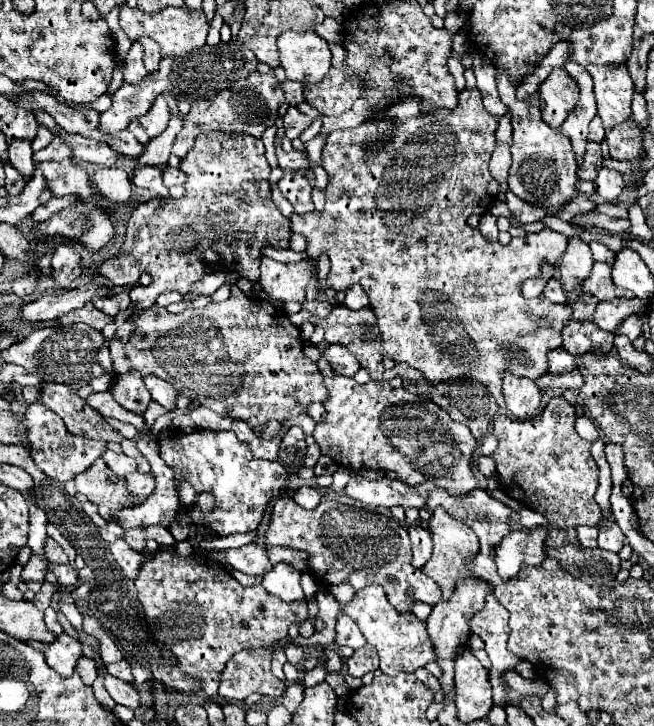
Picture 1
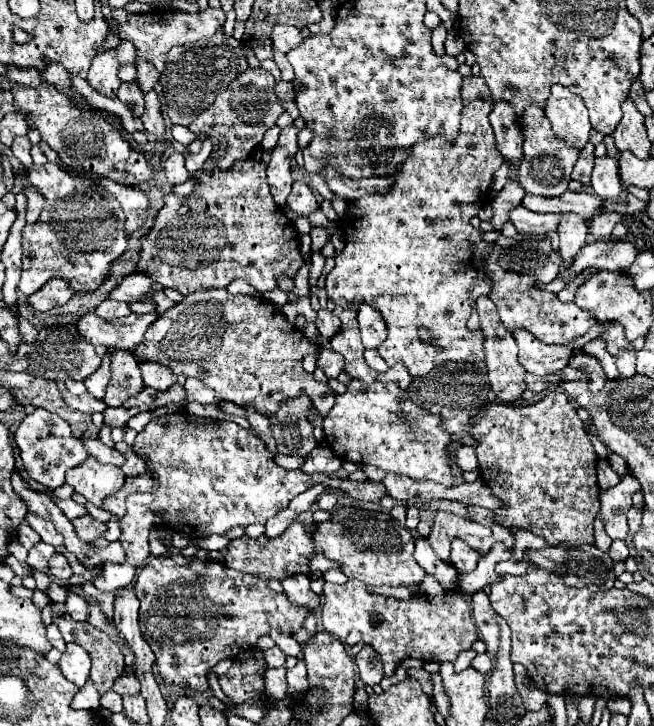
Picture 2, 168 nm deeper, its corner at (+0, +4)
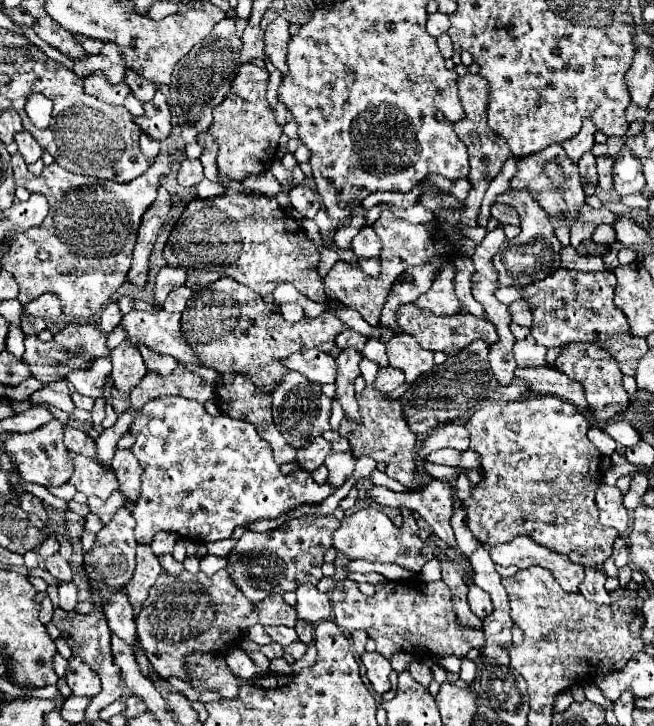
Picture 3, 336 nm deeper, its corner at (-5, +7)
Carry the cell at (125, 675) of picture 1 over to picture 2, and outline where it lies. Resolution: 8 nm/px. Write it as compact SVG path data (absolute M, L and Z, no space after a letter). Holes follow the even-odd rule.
M123 673L117 677L113 689L119 695L127 695L127 693L135 695L135 693L139 693L139 681L137 681L137 677L133 677L133 673Z

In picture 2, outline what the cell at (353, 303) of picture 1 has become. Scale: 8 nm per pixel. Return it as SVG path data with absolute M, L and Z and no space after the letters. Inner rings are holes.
M359 305L357 323L359 323L363 345L367 349L377 349L379 343L387 335L387 329L385 329L385 323L381 319L381 313L377 313L371 305Z

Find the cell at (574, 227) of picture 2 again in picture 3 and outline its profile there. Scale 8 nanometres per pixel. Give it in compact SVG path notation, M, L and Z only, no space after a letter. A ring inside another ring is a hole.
M552 144L552 146L548 146L548 148L544 148L542 152L538 152L538 154L534 154L534 156L528 156L526 160L518 160L518 170L516 170L516 174L514 174L514 178L510 180L510 186L514 188L514 190L528 190L534 198L536 198L536 202L544 208L544 212L546 214L550 214L550 216L558 216L558 214L562 214L562 212L568 212L570 216L576 216L576 212L584 206L584 190L582 190L582 184L580 184L580 174L578 174L578 166L566 156L566 152L564 152L564 148L562 148L562 144ZM546 162L554 162L560 170L562 170L562 174L564 174L564 182L562 184L552 184L550 180L548 180L548 176L546 176L546 172L544 172L544 164Z

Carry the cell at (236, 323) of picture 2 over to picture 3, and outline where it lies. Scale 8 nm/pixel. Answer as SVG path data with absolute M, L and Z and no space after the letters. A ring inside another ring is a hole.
M228 276L194 292L182 312L182 332L204 364L220 372L220 376L242 372L244 376L250 376L264 392L272 392L274 384L282 380L280 360L284 356L304 348L332 352L336 348L336 336L348 328L348 324L328 312L322 312L316 318L304 316L296 324L286 322L280 314L279 305L267 303L266 307L260 295Z

